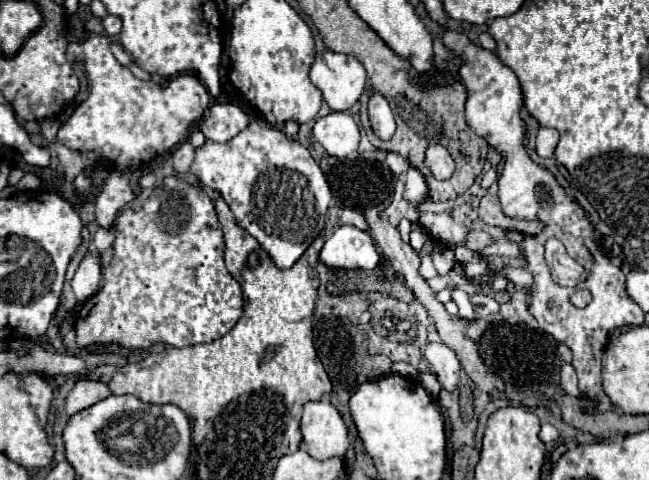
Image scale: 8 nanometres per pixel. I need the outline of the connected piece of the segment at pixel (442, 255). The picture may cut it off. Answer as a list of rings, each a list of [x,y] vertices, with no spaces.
[[[433,252],[431,258],[433,258],[433,264],[439,274],[447,274],[455,264],[455,256],[451,252]]]

